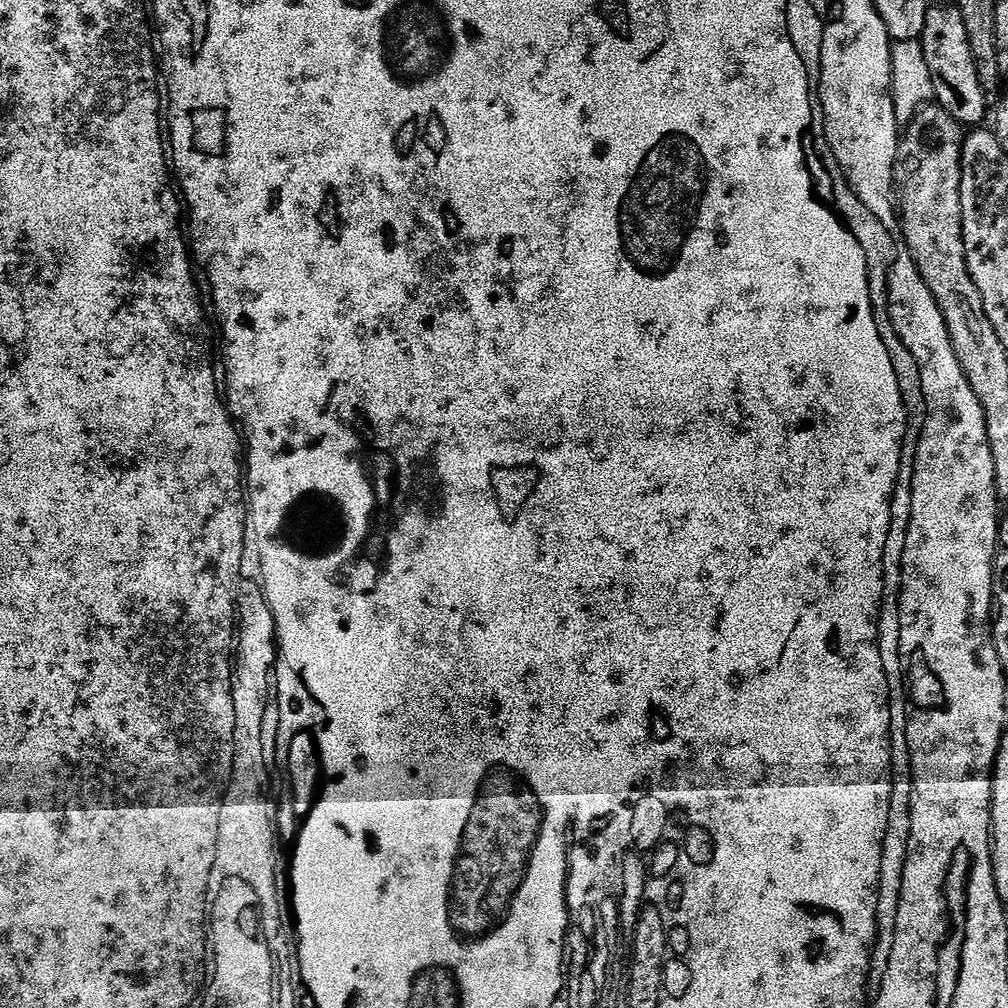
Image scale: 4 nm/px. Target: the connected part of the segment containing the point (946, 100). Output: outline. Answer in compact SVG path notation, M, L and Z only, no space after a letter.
M955 6L929 7L924 33L919 41L926 54L926 66L930 66L935 103L945 108L962 126L983 125L990 100L984 95L982 82L978 82L978 70L974 66L974 54L970 50L970 38L966 38L966 22L960 9Z

